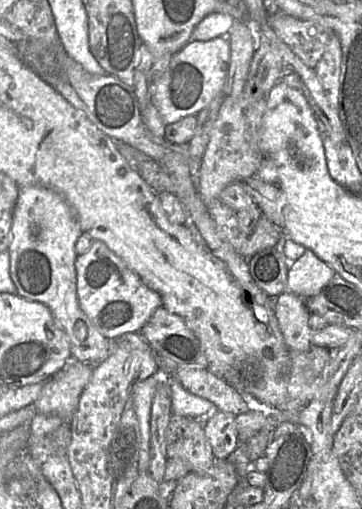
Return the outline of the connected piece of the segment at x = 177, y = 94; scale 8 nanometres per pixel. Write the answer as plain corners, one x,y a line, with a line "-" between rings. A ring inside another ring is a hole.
226,37
189,41
172,55
168,67
152,85
151,102
167,125
207,107
222,89
230,67
230,45

